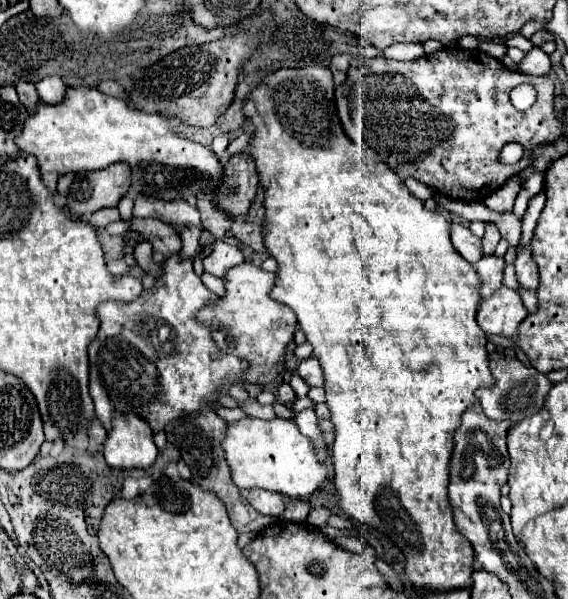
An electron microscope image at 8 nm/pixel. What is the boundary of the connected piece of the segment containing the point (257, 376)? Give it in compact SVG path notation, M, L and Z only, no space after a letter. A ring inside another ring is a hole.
M242 263L226 271L224 275L224 297L218 297L210 305L206 303L198 313L198 321L206 325L206 321L212 325L210 333L220 353L236 355L238 359L248 363L248 371L244 373L248 381L252 383L272 383L278 377L278 365L284 361L286 345L294 339L296 331L296 315L290 307L274 301L268 297L268 289L274 285L276 273L268 273L252 263ZM216 327L224 329L222 333L216 333Z

